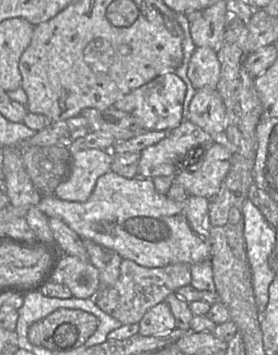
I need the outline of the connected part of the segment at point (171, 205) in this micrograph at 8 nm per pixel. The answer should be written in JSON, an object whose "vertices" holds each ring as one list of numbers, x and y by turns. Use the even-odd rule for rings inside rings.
{"vertices":[[110,170,98,178,86,201,43,196,38,208,48,218,61,219,82,239,89,239,117,252,122,259,155,268,210,260,209,203,208,198,194,195,189,195,183,201,175,201,166,194,158,193,152,179,140,176,125,178]]}

